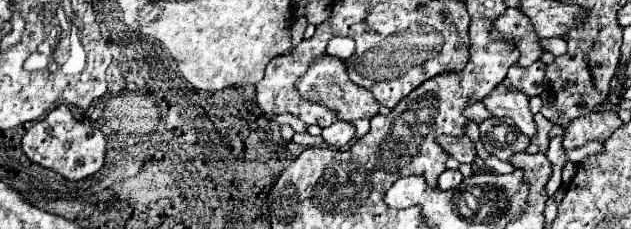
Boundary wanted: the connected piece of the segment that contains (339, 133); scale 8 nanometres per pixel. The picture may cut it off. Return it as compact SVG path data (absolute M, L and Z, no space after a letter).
M337 121L333 123L331 127L325 127L321 137L327 145L333 145L333 147L341 147L341 145L347 145L351 139L353 139L353 133L355 133L355 127L351 123L345 123L345 121Z

